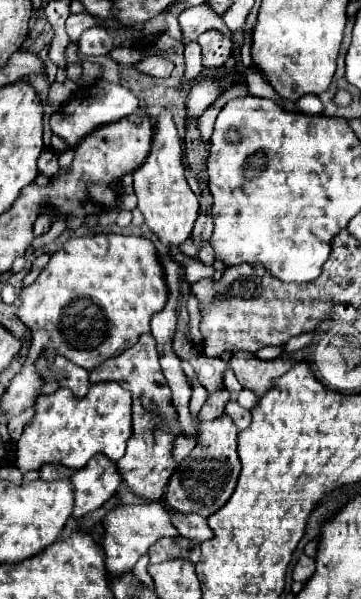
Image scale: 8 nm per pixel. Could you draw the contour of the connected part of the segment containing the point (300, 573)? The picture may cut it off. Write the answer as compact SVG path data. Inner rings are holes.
M301 555L295 569L293 569L293 581L299 581L299 583L305 583L315 571L315 559L307 557L307 555Z

